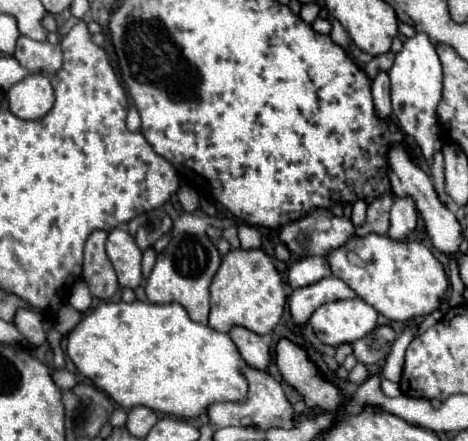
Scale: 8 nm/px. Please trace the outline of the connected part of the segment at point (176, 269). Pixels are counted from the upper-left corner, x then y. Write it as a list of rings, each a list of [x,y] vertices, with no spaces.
[[[173,235],[167,249],[157,255],[157,263],[147,279],[147,299],[151,303],[181,303],[193,321],[205,325],[209,317],[209,285],[219,265],[221,255],[207,235]]]

